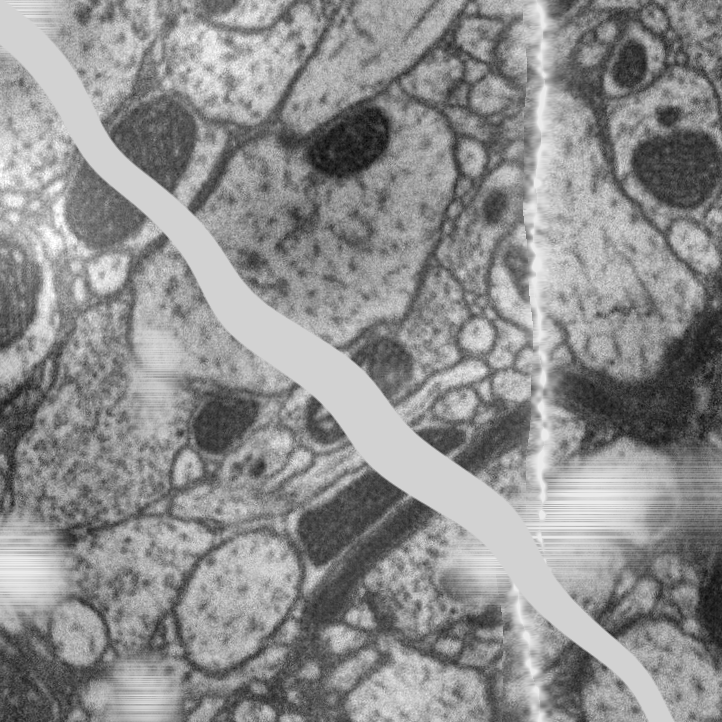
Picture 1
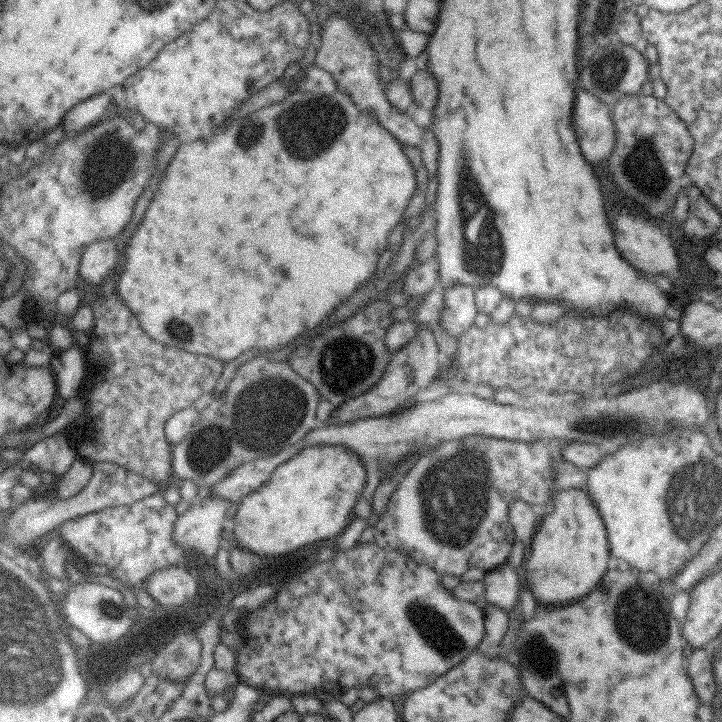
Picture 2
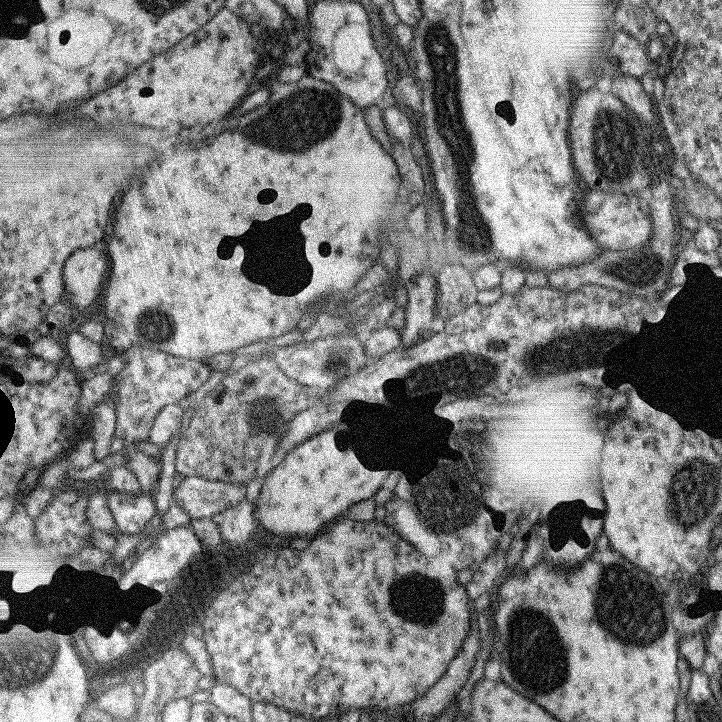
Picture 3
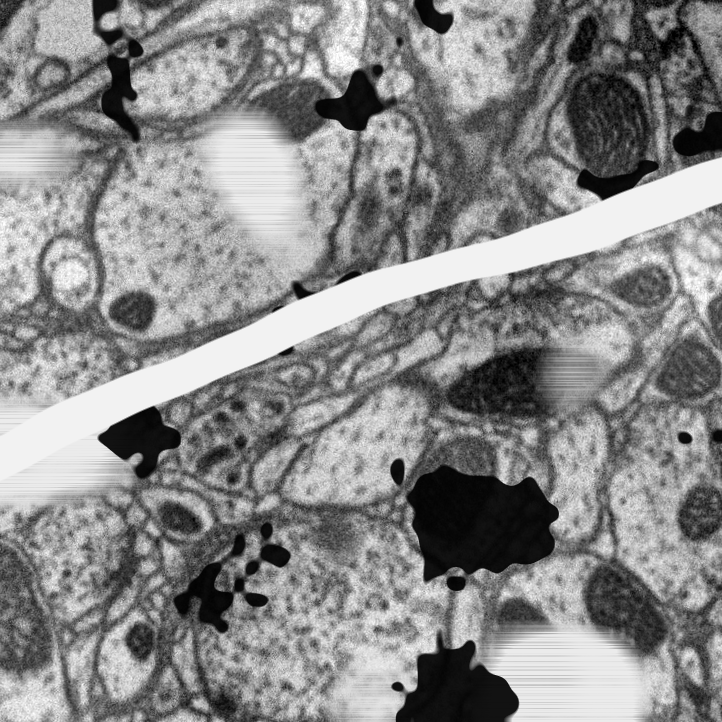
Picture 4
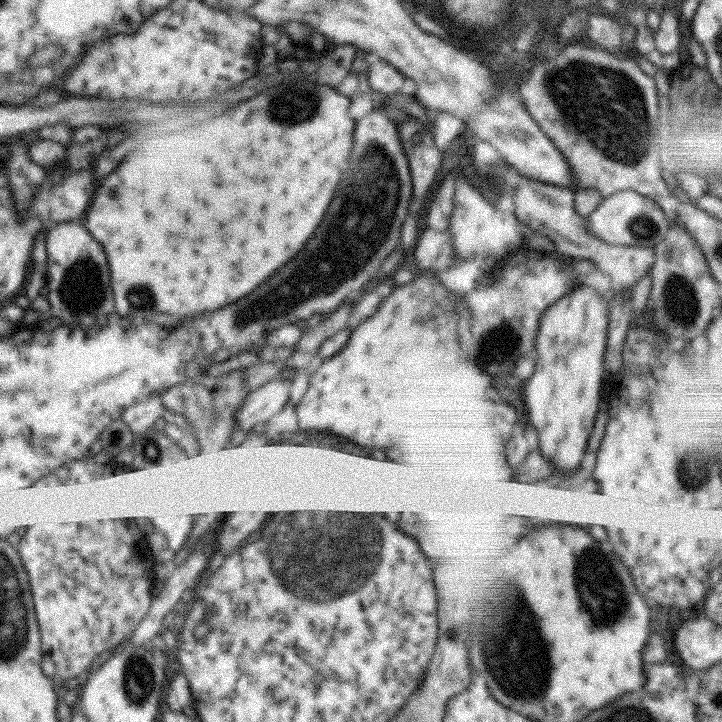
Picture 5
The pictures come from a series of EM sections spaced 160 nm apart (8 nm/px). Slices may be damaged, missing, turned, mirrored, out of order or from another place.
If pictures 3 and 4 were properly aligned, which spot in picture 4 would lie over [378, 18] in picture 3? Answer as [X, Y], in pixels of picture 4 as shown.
[373, 5]

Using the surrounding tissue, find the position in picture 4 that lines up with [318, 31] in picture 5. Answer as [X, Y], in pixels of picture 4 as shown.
[315, 44]

